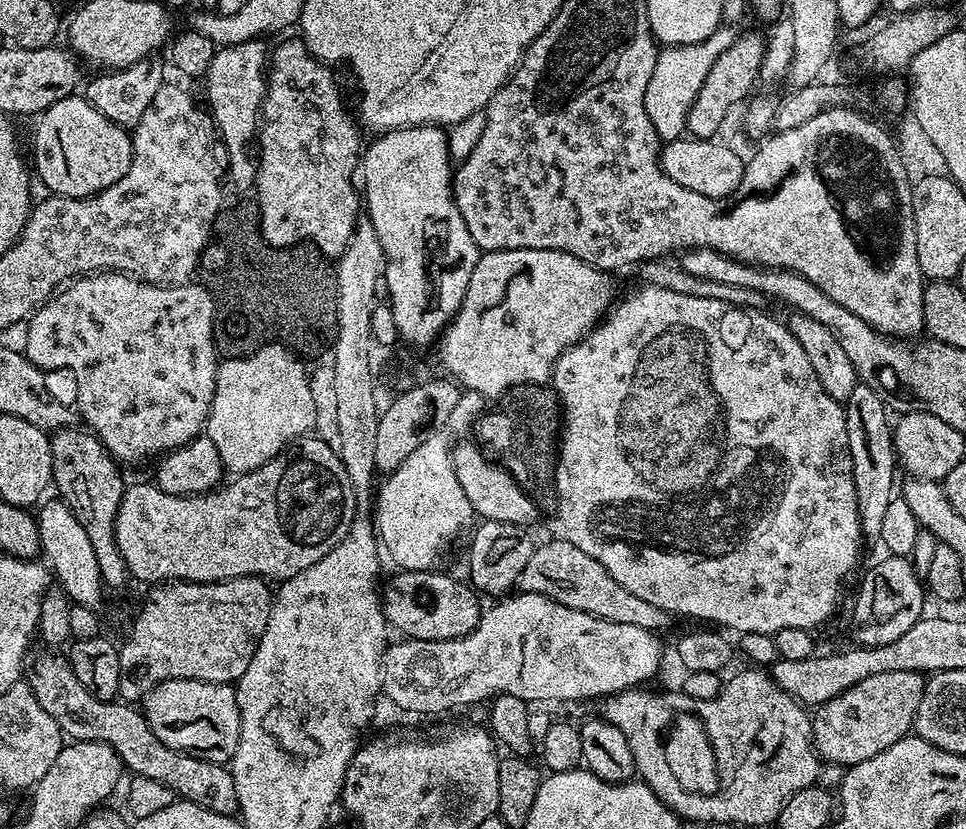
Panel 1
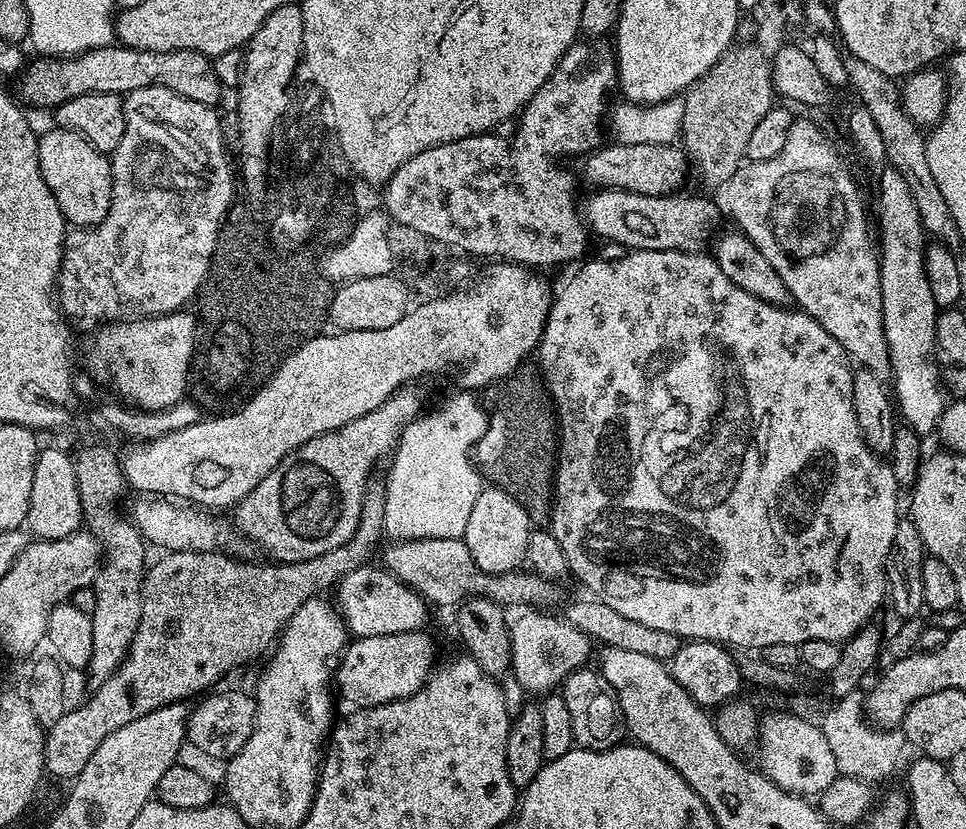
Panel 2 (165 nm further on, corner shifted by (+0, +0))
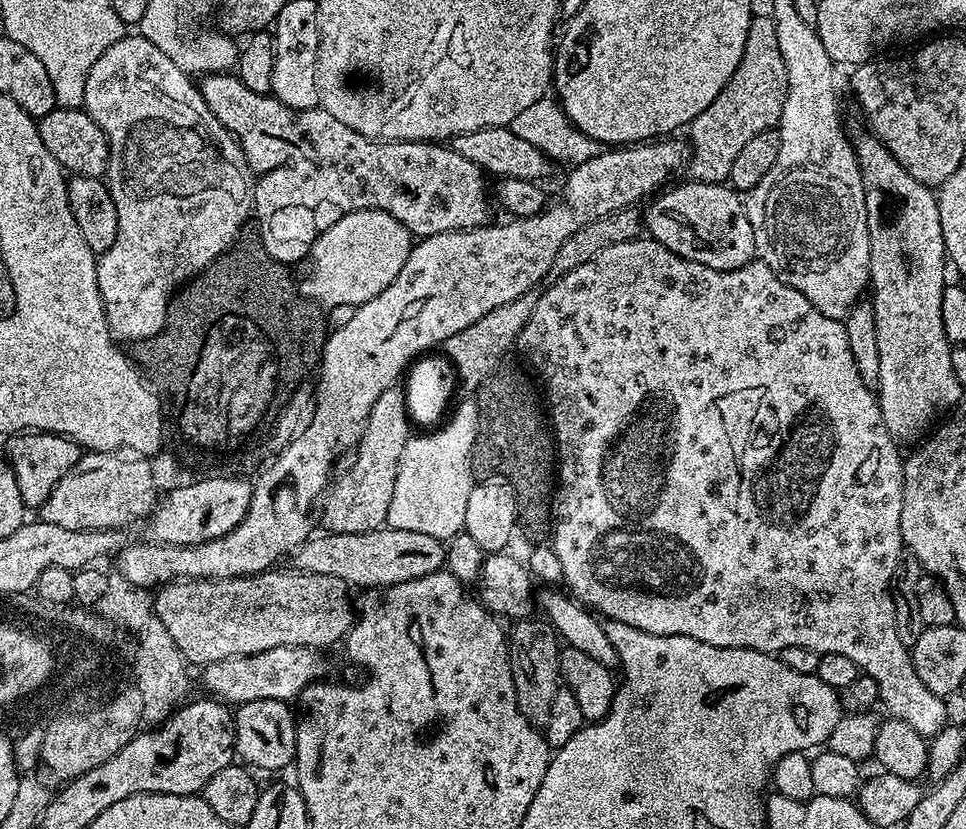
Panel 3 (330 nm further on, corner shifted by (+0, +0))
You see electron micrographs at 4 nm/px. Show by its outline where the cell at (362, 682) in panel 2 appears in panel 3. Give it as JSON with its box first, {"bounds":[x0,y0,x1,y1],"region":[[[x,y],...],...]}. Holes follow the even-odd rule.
{"bounds":[202,646,323,706],"region":[[[274,646],[274,650],[262,650],[262,654],[250,654],[238,658],[226,658],[203,667],[202,682],[215,699],[239,706],[255,700],[283,700],[292,702],[306,686],[323,681],[323,651],[298,646]]]}

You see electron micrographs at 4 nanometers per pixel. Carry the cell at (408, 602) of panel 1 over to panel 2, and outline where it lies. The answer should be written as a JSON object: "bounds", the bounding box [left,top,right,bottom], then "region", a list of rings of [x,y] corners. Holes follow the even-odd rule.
{"bounds":[334,567,430,638],"region":[[[372,567],[350,570],[350,574],[342,577],[334,589],[334,604],[344,621],[344,627],[356,638],[421,631],[430,610],[425,599],[415,589],[396,579],[386,567]]]}

